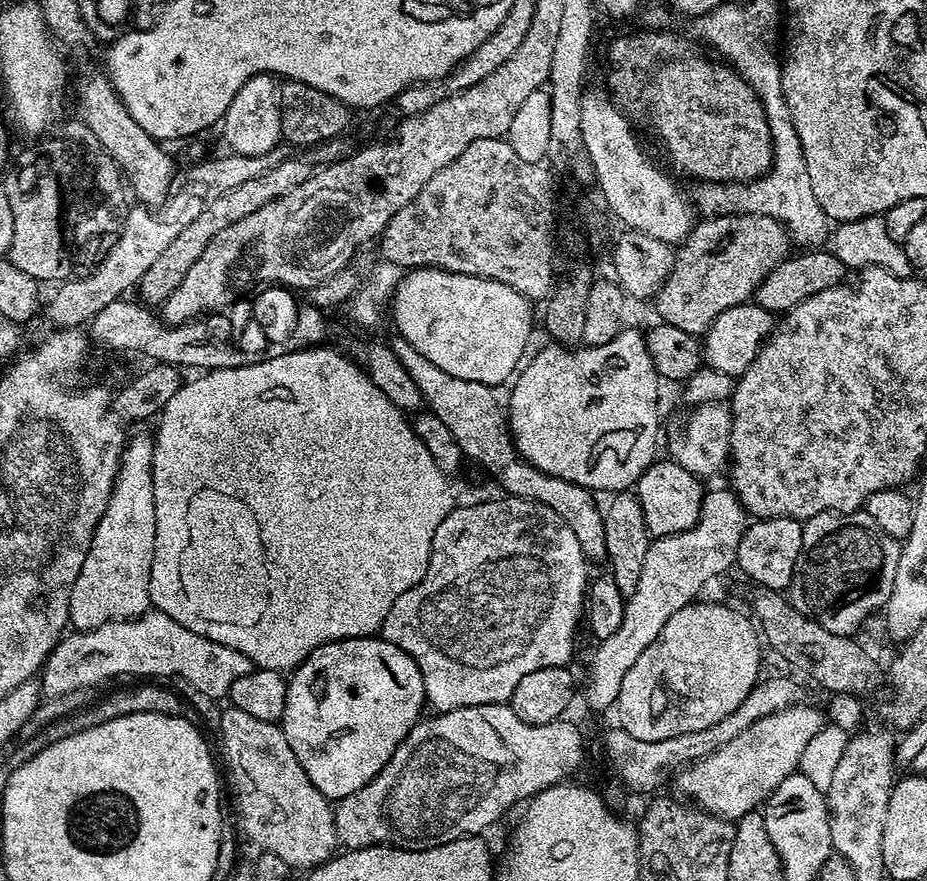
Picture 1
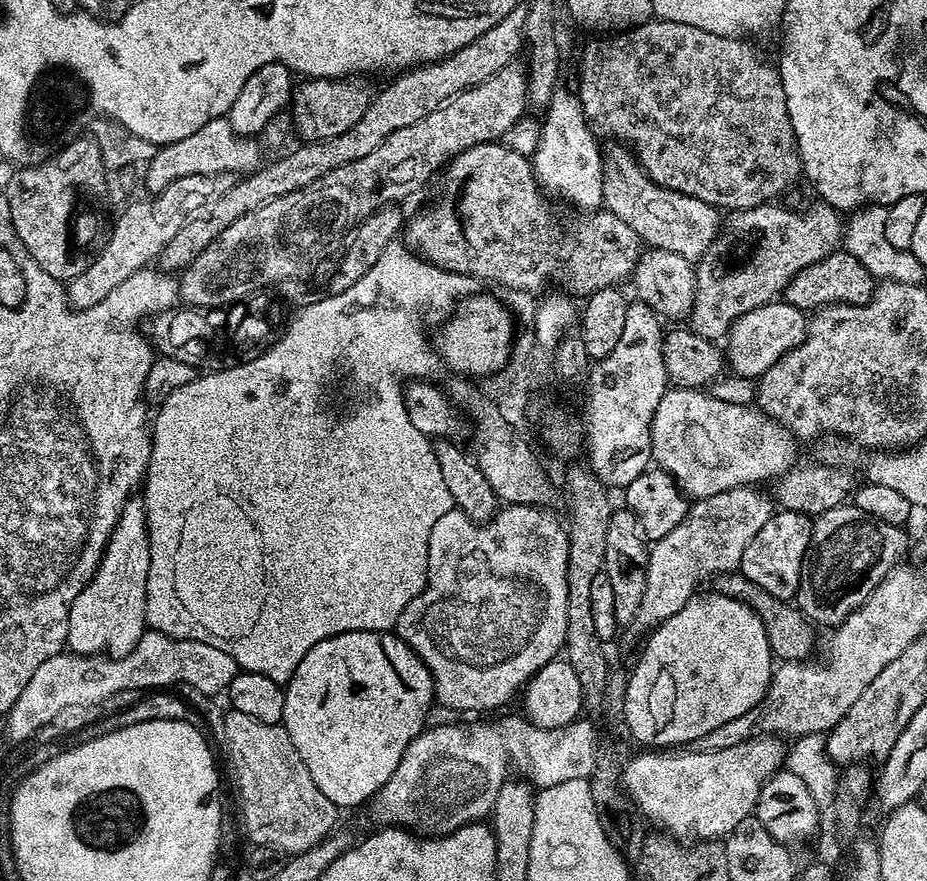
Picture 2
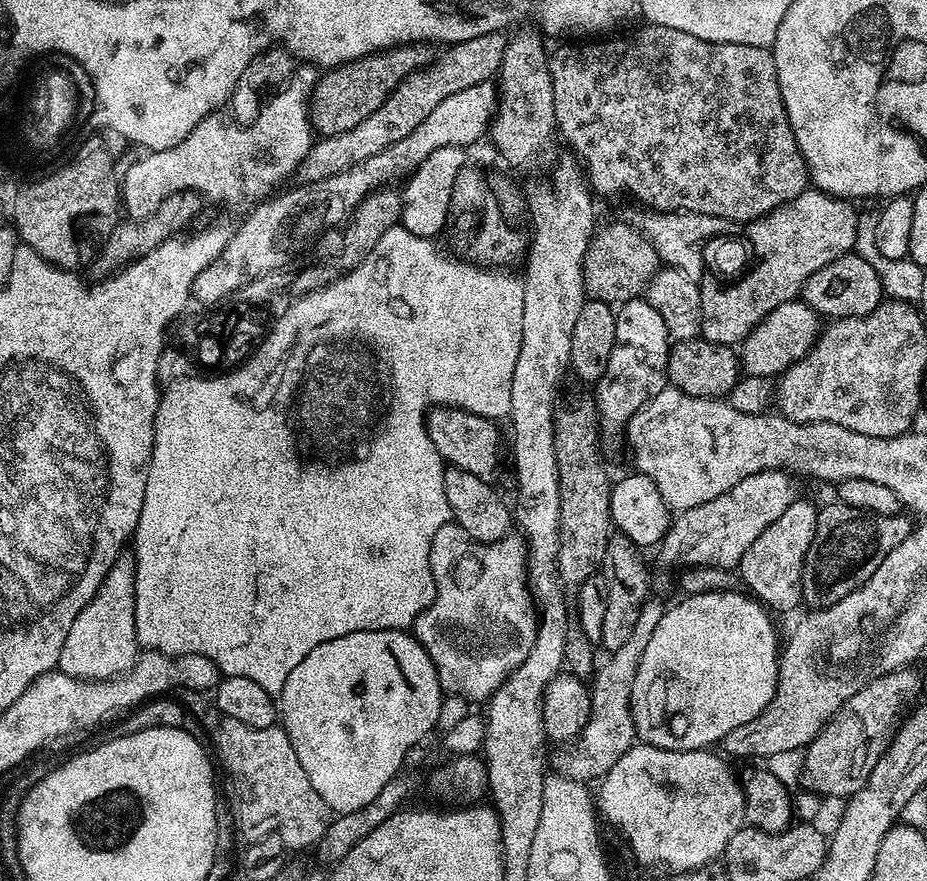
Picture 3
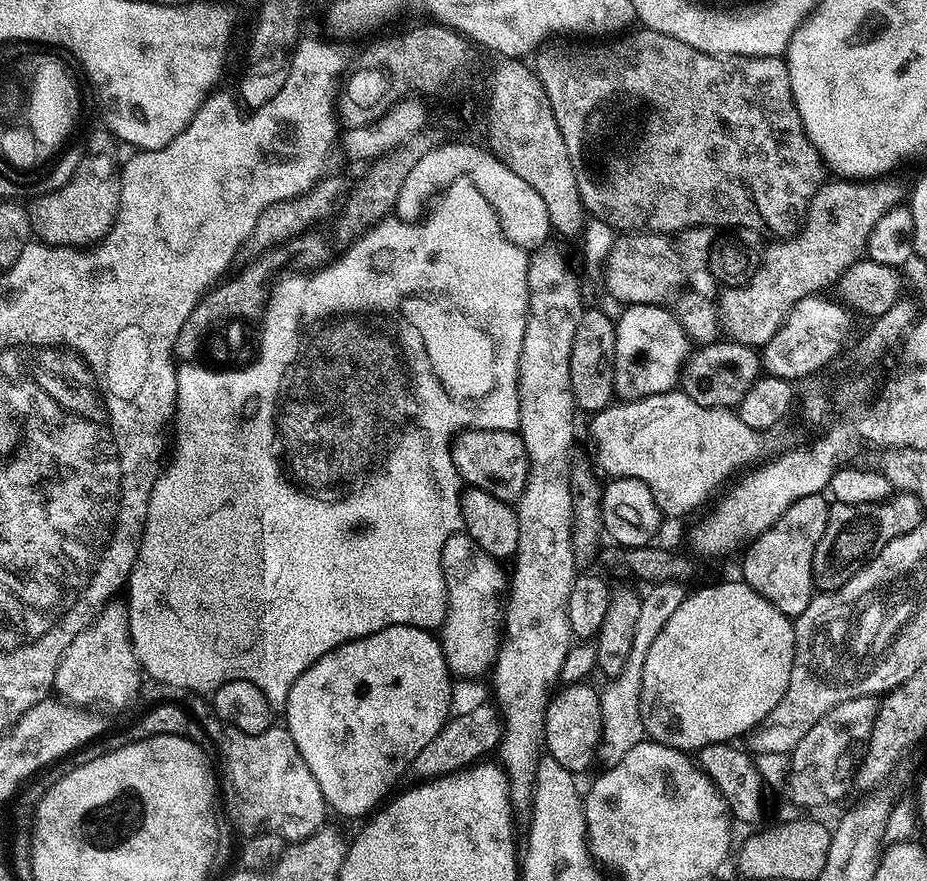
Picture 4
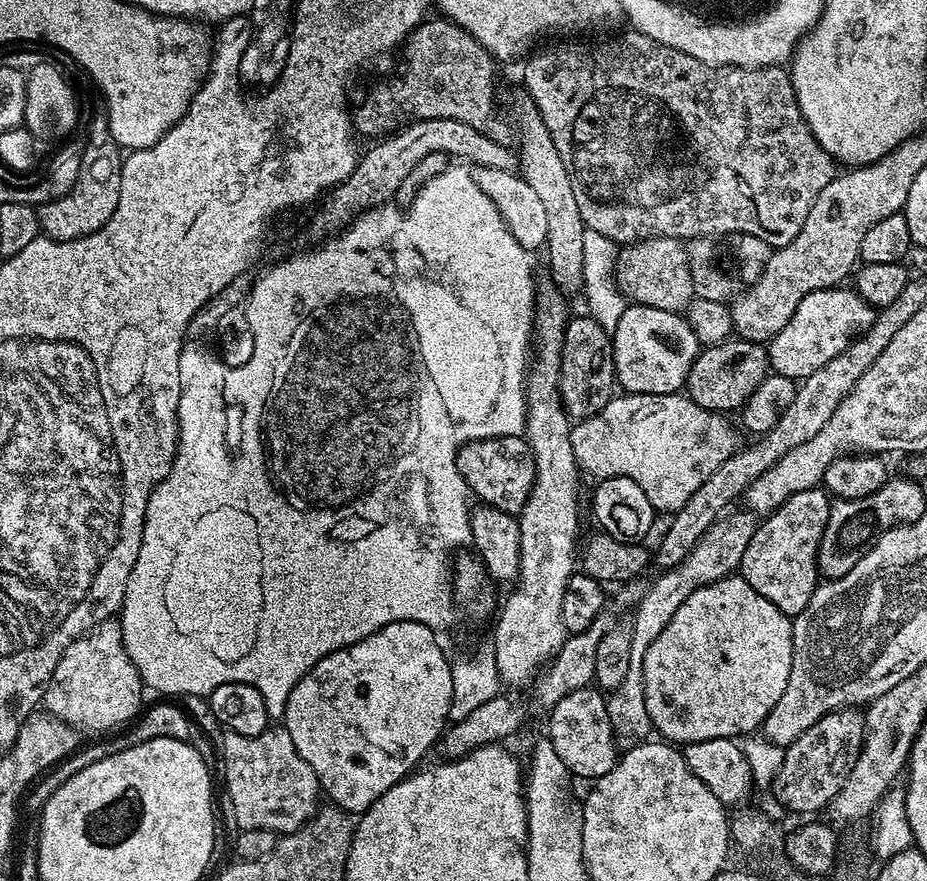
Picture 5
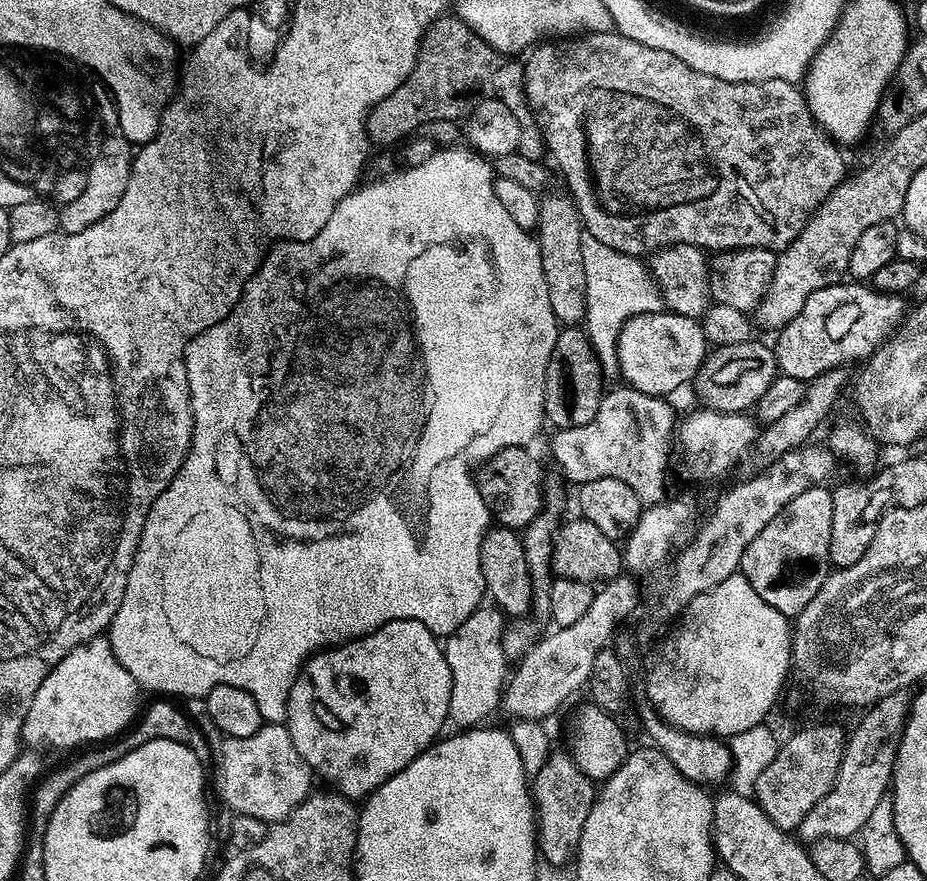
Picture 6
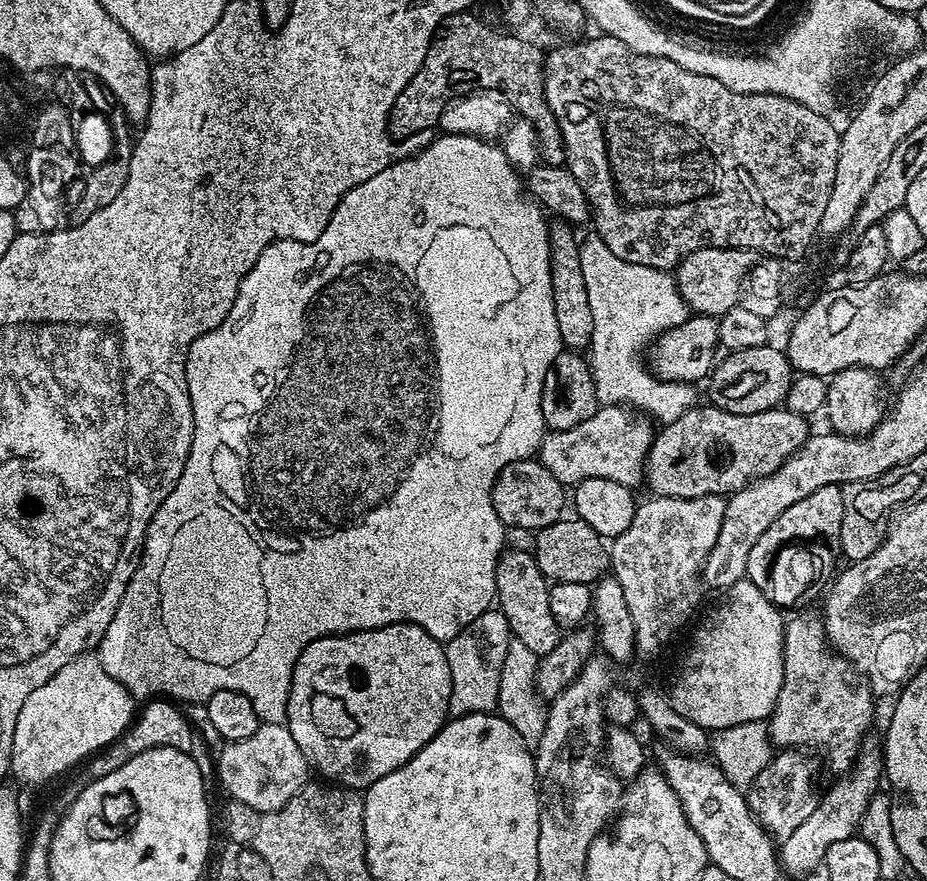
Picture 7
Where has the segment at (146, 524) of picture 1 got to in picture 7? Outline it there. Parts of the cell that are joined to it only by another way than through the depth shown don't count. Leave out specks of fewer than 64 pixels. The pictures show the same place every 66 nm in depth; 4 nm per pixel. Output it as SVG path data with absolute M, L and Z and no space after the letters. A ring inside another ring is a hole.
M99 655L74 657L66 662L66 666L62 666L62 670L58 670L58 674L38 686L38 690L34 690L30 698L26 698L26 703L18 714L18 722L14 722L11 779L16 779L20 784L48 784L55 776L63 777L71 773L77 766L95 756L100 749L115 742L132 723L137 708L138 704L132 693L126 691L117 680L110 678L110 674L106 674Z

